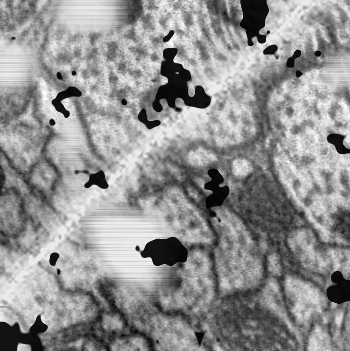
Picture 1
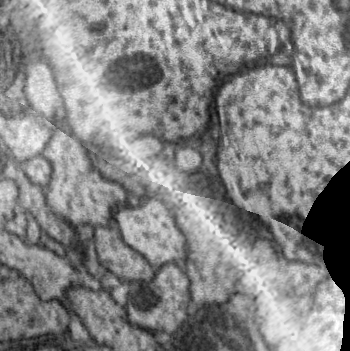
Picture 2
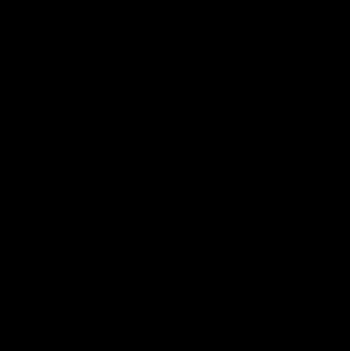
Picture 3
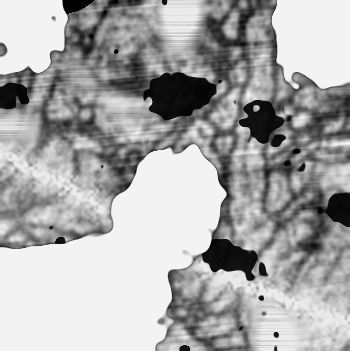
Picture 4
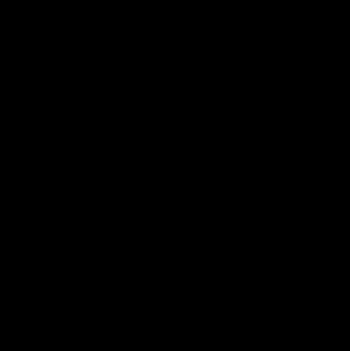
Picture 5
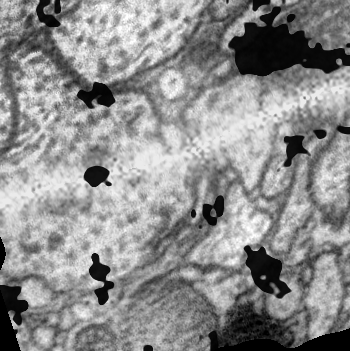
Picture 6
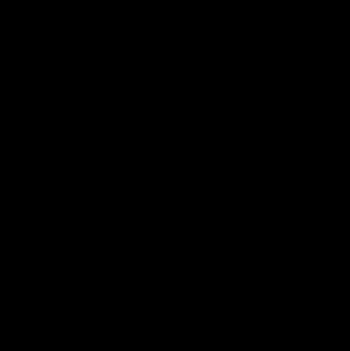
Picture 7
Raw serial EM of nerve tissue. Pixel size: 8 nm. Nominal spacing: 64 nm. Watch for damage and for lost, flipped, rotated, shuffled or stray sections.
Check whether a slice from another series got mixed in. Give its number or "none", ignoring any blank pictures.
4

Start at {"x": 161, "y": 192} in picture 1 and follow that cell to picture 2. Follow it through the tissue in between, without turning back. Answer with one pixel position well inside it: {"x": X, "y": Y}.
{"x": 150, "y": 230}

